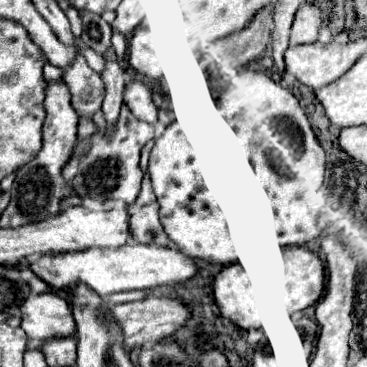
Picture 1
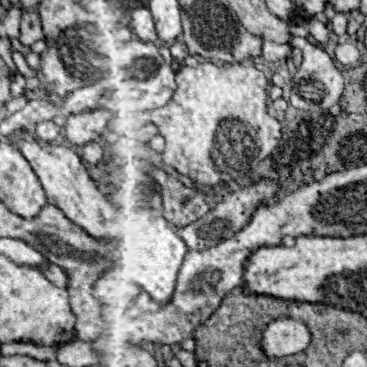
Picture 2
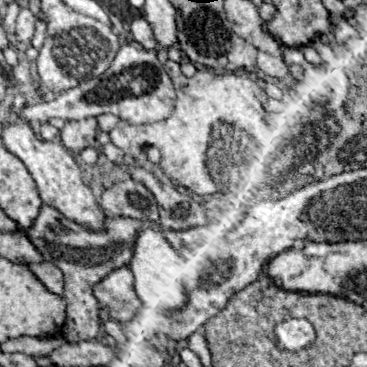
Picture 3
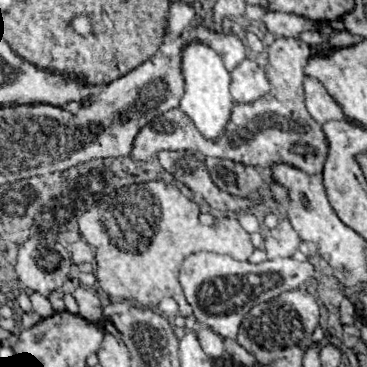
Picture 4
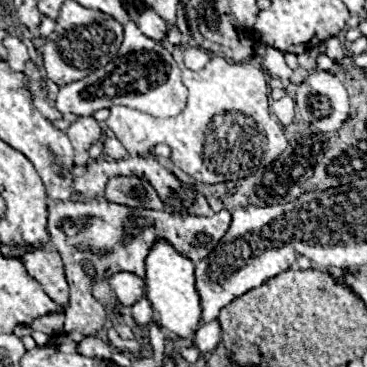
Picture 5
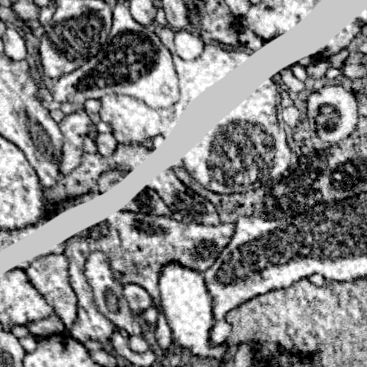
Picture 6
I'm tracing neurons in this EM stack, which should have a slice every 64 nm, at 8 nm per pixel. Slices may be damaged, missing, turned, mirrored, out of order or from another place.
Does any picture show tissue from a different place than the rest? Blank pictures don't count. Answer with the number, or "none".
1

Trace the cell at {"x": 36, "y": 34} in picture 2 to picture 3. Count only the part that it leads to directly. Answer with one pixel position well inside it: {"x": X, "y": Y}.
{"x": 26, "y": 28}

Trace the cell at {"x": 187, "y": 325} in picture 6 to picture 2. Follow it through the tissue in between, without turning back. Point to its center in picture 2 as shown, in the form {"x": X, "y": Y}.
{"x": 156, "y": 253}

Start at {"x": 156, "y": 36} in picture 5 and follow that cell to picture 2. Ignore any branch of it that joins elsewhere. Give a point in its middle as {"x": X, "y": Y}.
{"x": 142, "y": 22}

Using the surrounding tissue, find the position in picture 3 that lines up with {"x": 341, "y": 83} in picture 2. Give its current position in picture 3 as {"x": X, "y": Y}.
{"x": 344, "y": 81}

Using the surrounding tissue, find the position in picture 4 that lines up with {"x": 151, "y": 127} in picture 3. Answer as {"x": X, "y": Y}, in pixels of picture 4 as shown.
{"x": 209, "y": 247}

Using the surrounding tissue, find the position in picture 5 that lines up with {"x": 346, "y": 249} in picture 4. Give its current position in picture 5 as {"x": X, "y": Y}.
{"x": 18, "y": 126}

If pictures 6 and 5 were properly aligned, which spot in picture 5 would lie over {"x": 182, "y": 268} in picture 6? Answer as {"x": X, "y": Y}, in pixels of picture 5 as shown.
{"x": 174, "y": 259}

